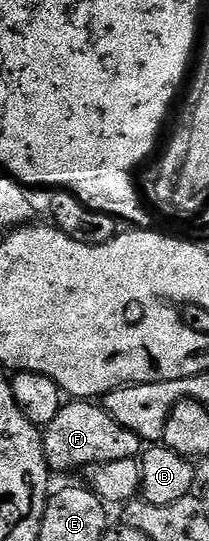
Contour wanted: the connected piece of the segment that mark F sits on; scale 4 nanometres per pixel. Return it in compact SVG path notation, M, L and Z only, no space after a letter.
M72 400L61 405L58 416L43 427L44 455L49 467L56 470L80 470L101 462L136 458L141 453L140 437L130 428L122 428L104 411L103 405L92 400Z

